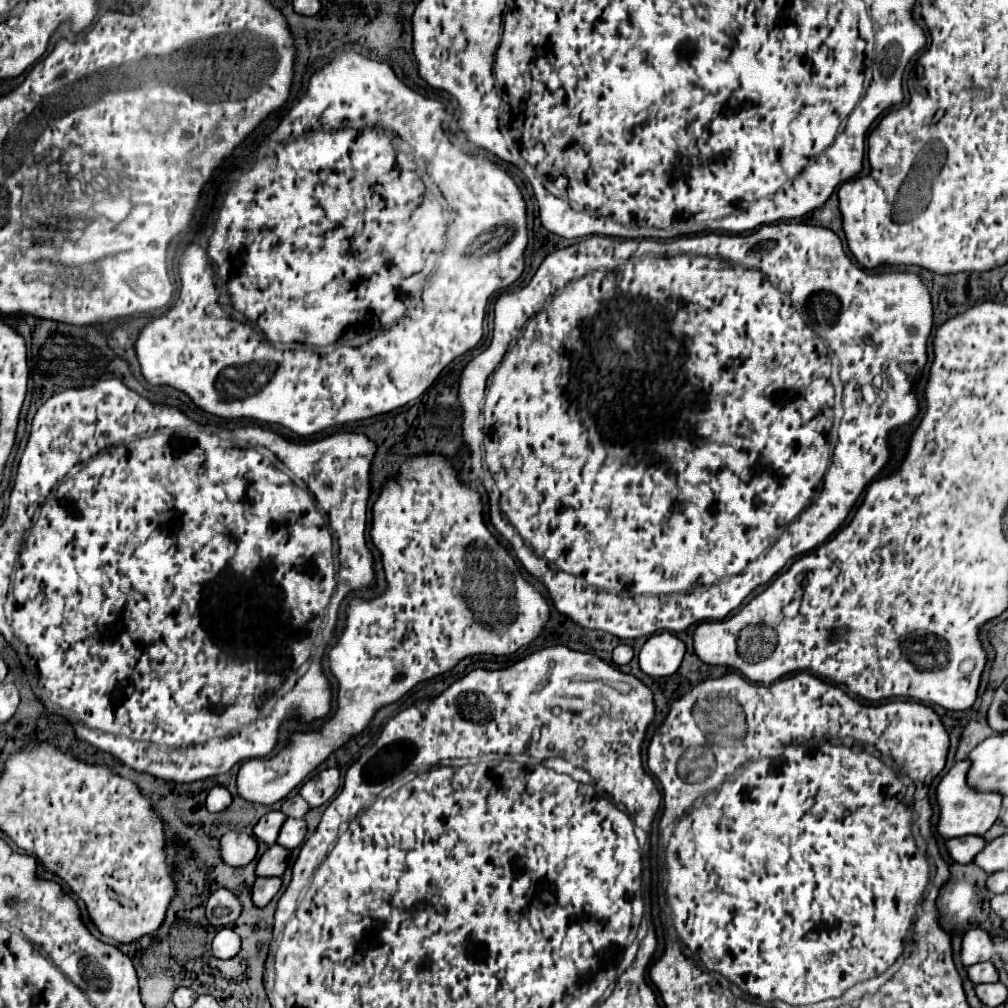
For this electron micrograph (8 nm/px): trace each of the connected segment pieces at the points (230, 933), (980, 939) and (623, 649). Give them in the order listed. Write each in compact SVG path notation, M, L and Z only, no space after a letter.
M222 928L216 932L212 940L212 952L216 958L230 958L238 954L238 950L240 950L240 936L234 930Z
M974 928L974 930L968 930L964 934L962 950L960 950L960 962L964 966L986 962L992 956L994 956L994 944L992 944L990 934L986 930Z
M620 644L620 646L616 646L614 648L614 652L612 652L612 660L614 660L614 664L628 664L630 660L634 658L634 650L632 650L632 646L626 646L626 644Z

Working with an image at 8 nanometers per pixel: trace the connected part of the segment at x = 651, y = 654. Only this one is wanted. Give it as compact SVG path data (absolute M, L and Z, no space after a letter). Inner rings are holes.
M670 632L654 634L646 640L640 650L640 668L644 674L662 678L674 674L684 658L686 646L680 638Z

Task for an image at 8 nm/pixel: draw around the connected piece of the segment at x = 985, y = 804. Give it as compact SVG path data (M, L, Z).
M968 760L956 762L946 776L942 776L938 788L936 788L936 802L940 808L940 818L936 832L942 838L958 838L958 836L982 836L998 818L998 812L1002 808L1002 798L998 794L980 794L972 792L966 786L966 770Z

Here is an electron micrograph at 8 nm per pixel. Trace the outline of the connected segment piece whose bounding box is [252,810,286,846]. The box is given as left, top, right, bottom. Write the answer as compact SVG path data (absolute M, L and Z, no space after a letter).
M272 810L272 812L268 812L266 816L262 816L262 818L258 820L258 824L254 826L252 832L254 832L254 836L256 836L258 840L262 840L262 842L266 842L266 844L270 846L270 844L276 842L278 830L282 828L284 820L286 820L286 816L284 816L282 812Z

